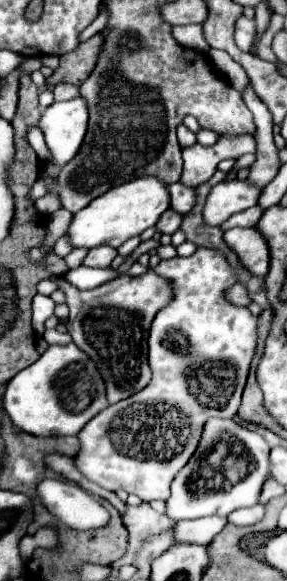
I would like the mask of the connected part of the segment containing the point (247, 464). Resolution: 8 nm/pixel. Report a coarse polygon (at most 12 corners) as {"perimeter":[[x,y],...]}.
{"perimeter":[[209,418],[171,482],[171,520],[257,504],[269,444]]}

